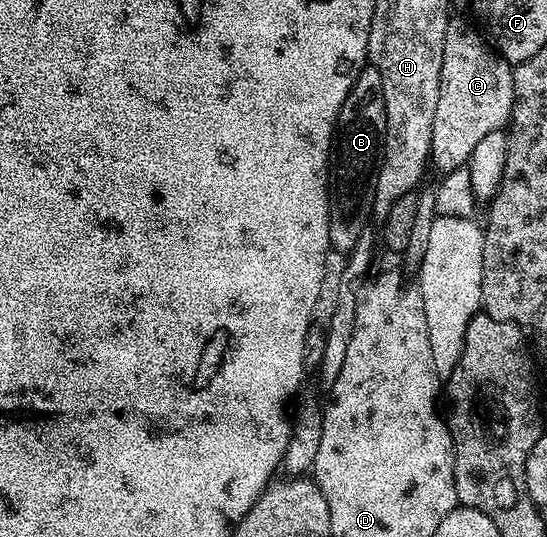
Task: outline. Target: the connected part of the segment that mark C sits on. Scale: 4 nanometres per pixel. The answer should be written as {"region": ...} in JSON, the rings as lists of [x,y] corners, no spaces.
{"region":[[[452,16],[448,22],[447,29],[444,30],[444,55],[440,72],[440,97],[437,99],[436,113],[432,126],[432,146],[430,147],[431,165],[433,167],[435,165],[438,169],[440,169],[440,172],[444,174],[447,172],[454,172],[456,169],[465,167],[469,163],[470,156],[476,148],[477,143],[479,143],[485,135],[492,132],[503,131],[503,129],[509,125],[510,115],[514,109],[515,86],[513,67],[493,50],[493,47],[483,36],[483,33],[469,19],[467,20],[468,21],[458,18],[458,16]]]}

